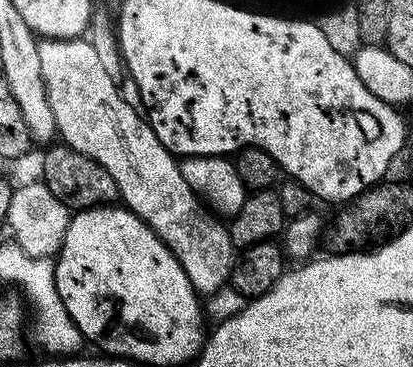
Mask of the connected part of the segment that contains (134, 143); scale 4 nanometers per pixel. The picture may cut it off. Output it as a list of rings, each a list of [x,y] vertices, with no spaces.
[[[45,38],[37,45],[39,62],[43,66],[47,102],[51,102],[51,110],[55,113],[57,136],[79,154],[85,154],[99,162],[100,166],[111,174],[115,185],[118,186],[118,194],[124,207],[134,212],[168,246],[171,254],[175,254],[179,266],[183,266],[191,286],[197,293],[205,297],[219,291],[221,287],[229,284],[229,271],[235,255],[228,227],[193,192],[180,173],[178,157],[167,151],[163,142],[159,142],[155,130],[151,130],[148,119],[140,111],[137,113],[121,97],[112,74],[105,69],[104,58],[97,53],[96,46],[88,44],[87,41],[85,38]]]

